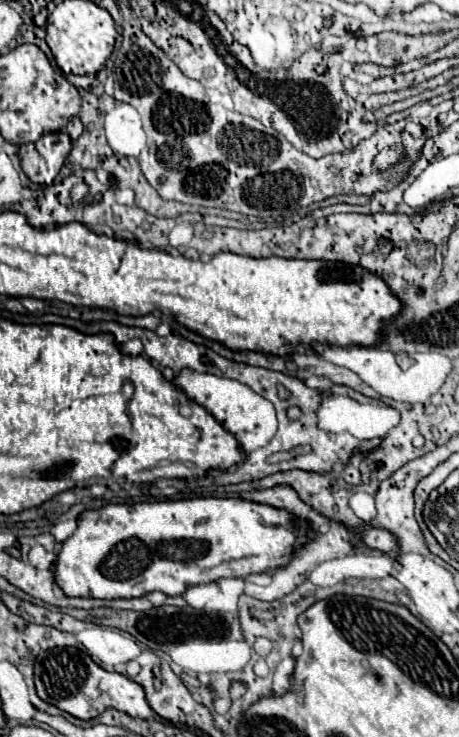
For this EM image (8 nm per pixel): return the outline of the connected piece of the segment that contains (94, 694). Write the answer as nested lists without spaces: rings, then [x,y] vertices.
[[[55,647],[43,651],[39,655],[39,661],[35,663],[35,687],[37,695],[43,701],[79,719],[95,719],[107,707],[115,707],[119,711],[129,713],[131,717],[161,721],[161,717],[147,705],[141,685],[121,673],[109,673],[101,669],[85,651],[77,647]]]

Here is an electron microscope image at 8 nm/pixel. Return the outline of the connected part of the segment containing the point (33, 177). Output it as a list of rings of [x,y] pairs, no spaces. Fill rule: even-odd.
[[[65,131],[47,133],[35,143],[25,143],[19,147],[21,169],[31,183],[51,185],[57,177],[61,165],[71,151],[71,139]]]

